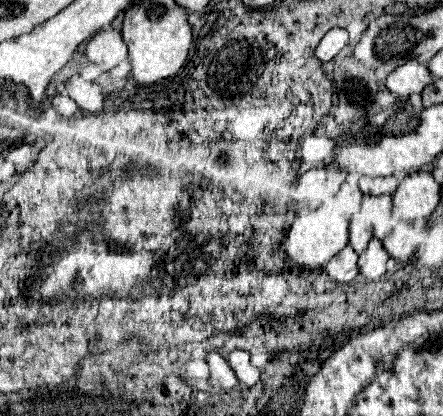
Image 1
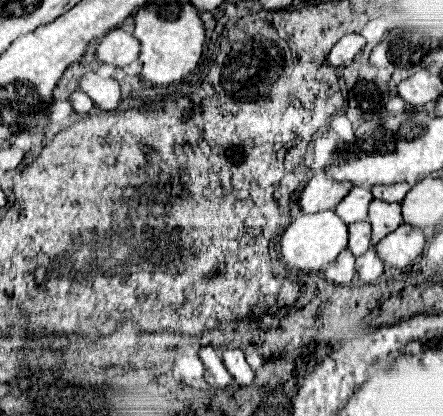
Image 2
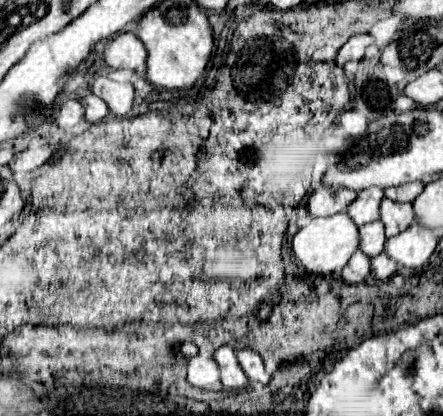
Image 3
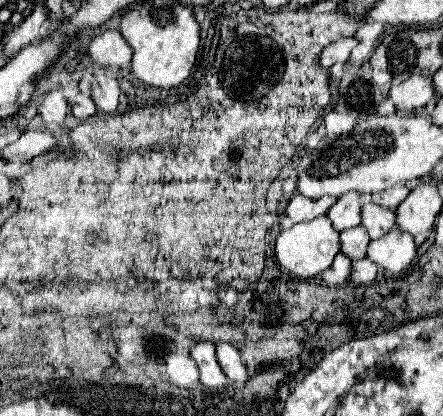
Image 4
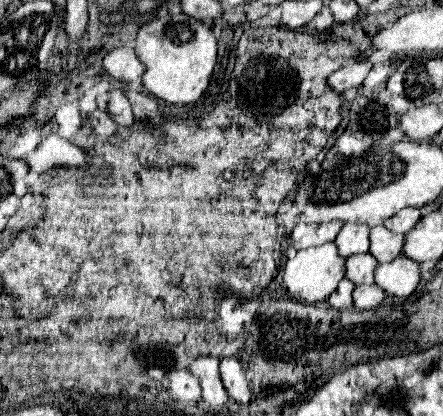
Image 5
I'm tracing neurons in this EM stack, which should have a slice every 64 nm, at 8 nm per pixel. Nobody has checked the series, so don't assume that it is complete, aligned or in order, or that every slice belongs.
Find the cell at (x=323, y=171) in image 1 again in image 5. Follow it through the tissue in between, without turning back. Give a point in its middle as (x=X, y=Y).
(x=305, y=236)

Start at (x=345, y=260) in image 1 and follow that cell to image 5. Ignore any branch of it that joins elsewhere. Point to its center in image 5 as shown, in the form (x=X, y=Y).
(x=342, y=298)

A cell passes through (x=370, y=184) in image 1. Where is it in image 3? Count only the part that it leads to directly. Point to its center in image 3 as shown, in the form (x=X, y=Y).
(x=408, y=194)

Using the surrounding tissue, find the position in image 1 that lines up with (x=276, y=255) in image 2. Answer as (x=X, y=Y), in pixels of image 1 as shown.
(x=275, y=257)

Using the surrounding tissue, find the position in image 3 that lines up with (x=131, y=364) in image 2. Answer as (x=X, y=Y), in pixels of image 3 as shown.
(x=149, y=367)

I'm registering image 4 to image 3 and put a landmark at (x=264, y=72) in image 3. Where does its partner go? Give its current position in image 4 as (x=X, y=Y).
(x=252, y=71)

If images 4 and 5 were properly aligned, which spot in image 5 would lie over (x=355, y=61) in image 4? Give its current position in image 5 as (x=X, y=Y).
(x=372, y=84)

